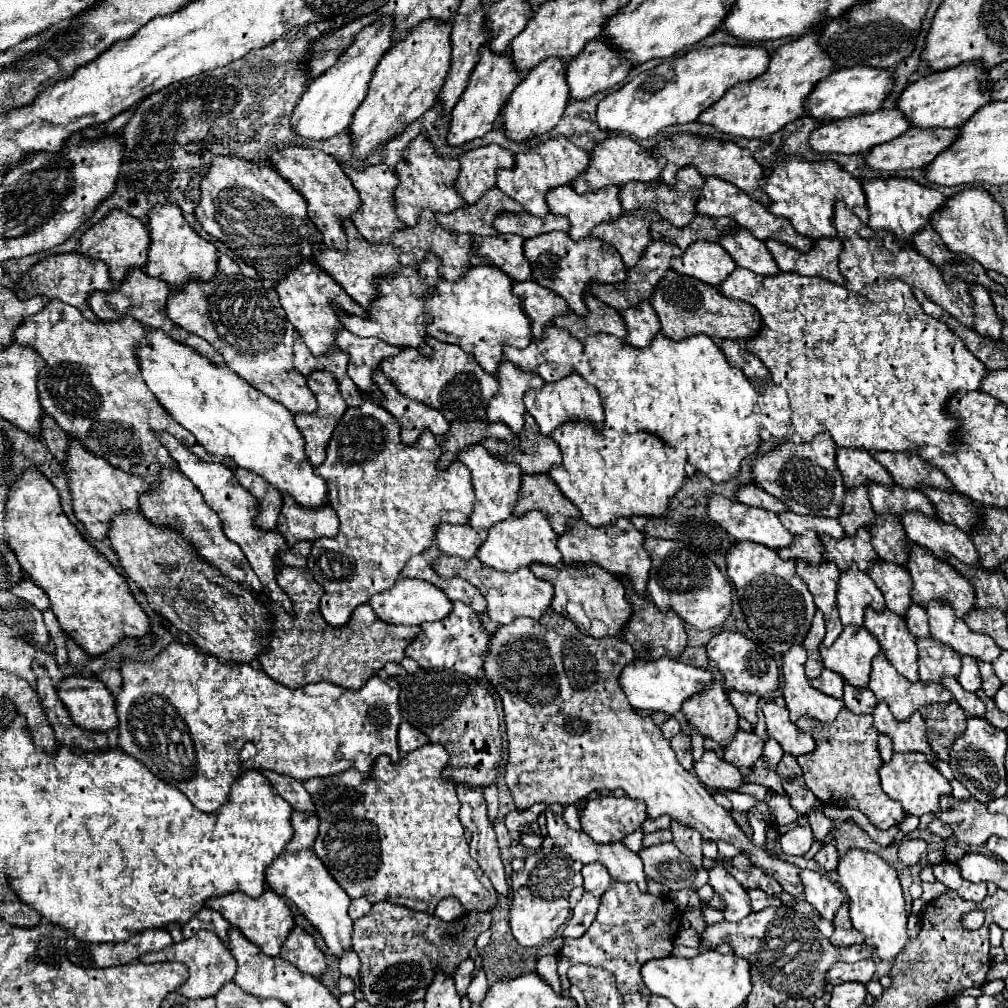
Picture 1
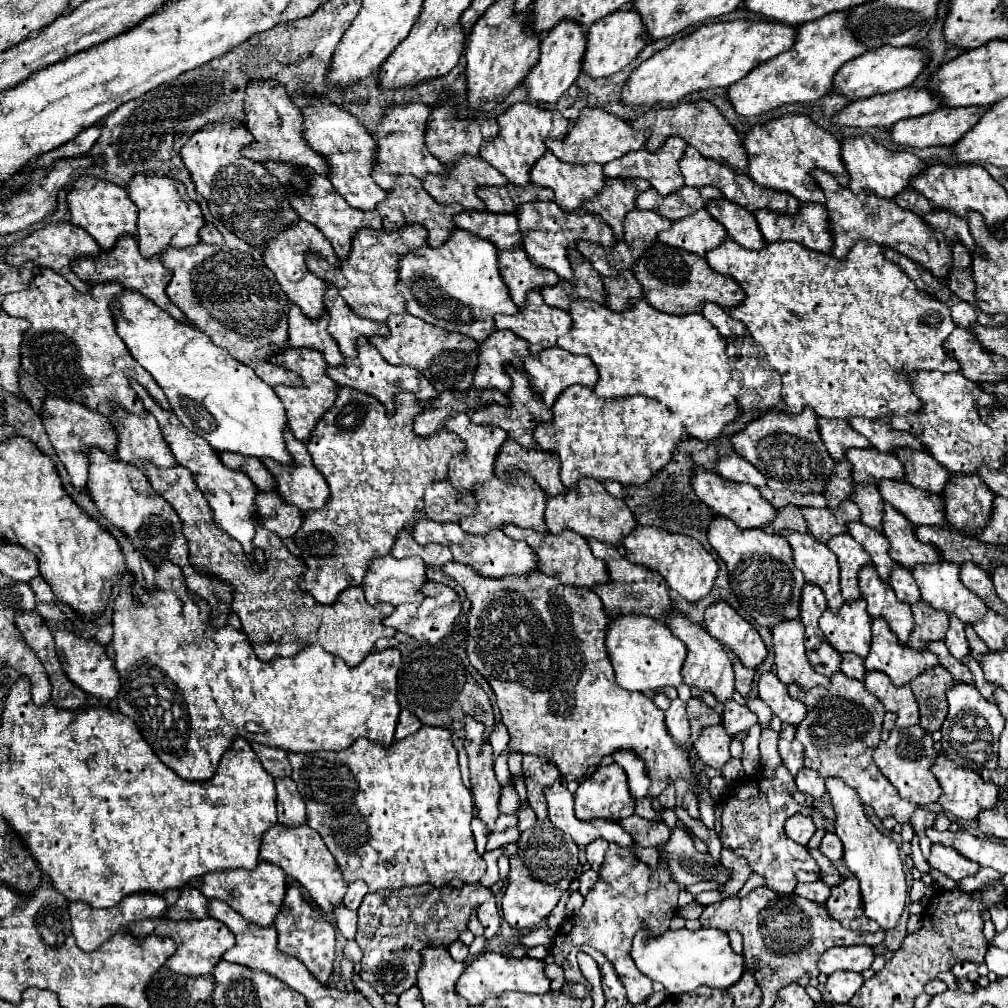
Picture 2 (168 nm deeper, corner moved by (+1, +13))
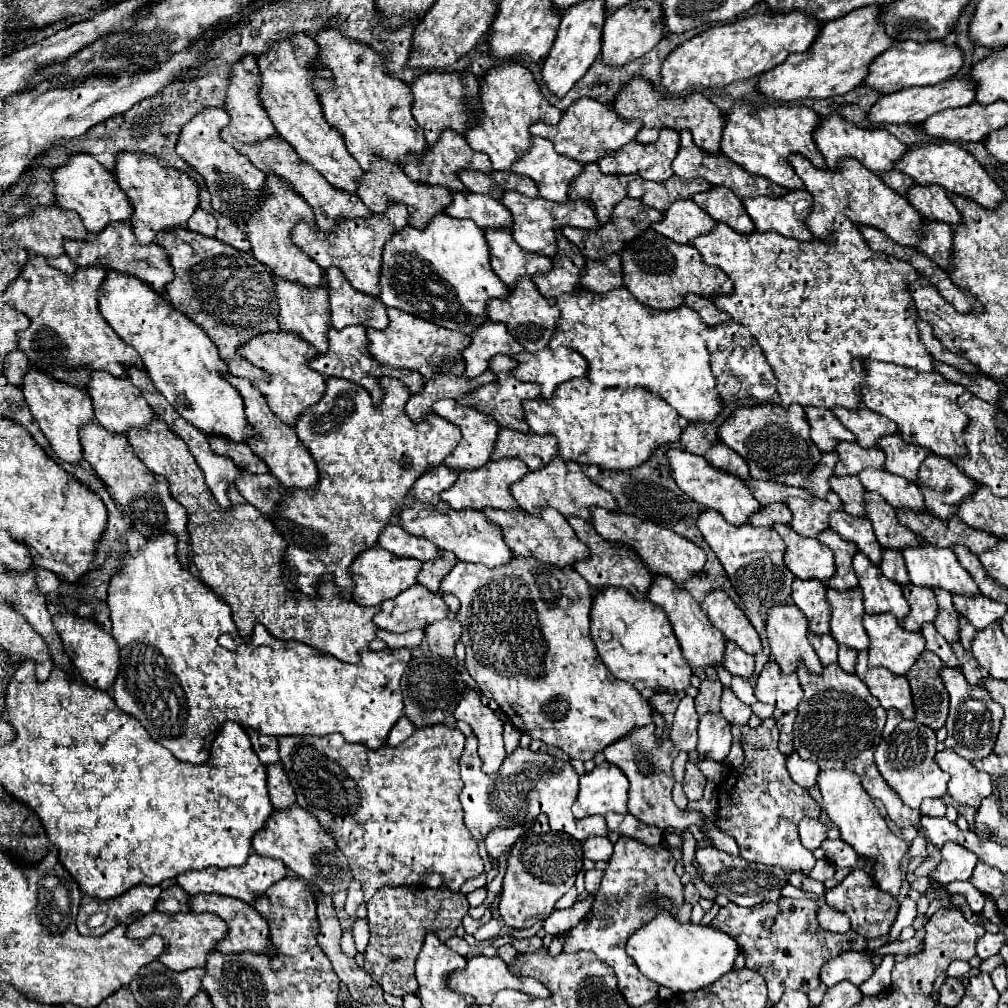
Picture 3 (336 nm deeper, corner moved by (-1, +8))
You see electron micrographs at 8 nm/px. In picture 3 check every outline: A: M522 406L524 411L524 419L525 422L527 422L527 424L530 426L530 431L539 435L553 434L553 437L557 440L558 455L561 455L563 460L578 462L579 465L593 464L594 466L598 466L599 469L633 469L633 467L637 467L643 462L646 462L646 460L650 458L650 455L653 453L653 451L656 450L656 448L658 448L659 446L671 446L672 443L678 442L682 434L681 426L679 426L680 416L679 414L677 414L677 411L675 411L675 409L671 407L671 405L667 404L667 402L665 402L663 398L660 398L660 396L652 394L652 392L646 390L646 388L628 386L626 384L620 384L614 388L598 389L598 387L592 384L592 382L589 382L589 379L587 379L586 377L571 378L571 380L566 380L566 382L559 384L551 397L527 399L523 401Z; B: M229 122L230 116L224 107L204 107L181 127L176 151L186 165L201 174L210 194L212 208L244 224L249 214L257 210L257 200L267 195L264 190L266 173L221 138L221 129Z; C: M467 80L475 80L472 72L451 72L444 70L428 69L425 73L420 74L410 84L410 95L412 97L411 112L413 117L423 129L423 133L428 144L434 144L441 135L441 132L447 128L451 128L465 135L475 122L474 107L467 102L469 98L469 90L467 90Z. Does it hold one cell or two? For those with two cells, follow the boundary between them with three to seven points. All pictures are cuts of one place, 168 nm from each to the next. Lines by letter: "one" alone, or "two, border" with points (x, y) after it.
A: one
B: one
C: one

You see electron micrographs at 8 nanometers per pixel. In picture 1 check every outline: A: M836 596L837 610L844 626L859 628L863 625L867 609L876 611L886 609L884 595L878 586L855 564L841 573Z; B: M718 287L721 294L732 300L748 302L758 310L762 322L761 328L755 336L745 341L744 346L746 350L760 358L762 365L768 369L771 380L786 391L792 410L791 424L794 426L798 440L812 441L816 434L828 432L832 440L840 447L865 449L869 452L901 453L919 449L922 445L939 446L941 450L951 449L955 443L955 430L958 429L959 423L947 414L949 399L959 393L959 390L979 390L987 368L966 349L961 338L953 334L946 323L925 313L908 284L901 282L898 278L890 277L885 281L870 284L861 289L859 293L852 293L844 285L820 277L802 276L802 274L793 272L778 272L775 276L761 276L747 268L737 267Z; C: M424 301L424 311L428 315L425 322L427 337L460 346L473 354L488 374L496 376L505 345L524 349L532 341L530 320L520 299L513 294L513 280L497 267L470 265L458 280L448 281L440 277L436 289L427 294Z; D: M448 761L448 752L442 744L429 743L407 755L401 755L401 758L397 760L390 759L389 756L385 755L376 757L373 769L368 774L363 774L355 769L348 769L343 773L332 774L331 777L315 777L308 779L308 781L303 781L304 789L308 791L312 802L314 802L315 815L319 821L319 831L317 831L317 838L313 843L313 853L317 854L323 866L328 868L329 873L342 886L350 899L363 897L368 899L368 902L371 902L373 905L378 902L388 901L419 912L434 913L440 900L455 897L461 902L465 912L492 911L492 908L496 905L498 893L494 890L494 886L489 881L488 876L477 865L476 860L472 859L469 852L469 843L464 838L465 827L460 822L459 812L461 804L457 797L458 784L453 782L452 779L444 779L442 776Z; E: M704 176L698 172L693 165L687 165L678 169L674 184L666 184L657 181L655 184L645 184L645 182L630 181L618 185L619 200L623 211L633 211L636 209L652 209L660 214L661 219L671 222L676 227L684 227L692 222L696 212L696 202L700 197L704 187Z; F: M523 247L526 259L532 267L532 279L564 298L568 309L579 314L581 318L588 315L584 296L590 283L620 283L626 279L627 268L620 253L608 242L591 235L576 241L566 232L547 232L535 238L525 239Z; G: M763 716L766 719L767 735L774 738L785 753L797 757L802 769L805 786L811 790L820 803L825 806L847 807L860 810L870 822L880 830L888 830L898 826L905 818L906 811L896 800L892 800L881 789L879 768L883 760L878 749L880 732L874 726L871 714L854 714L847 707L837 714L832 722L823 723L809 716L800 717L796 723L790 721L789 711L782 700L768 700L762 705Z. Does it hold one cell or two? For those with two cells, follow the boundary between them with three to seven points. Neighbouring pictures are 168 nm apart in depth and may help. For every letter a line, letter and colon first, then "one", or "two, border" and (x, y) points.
A: one
B: one
C: one
D: one
E: one
F: one
G: two, border (794, 723), (806, 732), (815, 744), (812, 751), (801, 753), (797, 757)

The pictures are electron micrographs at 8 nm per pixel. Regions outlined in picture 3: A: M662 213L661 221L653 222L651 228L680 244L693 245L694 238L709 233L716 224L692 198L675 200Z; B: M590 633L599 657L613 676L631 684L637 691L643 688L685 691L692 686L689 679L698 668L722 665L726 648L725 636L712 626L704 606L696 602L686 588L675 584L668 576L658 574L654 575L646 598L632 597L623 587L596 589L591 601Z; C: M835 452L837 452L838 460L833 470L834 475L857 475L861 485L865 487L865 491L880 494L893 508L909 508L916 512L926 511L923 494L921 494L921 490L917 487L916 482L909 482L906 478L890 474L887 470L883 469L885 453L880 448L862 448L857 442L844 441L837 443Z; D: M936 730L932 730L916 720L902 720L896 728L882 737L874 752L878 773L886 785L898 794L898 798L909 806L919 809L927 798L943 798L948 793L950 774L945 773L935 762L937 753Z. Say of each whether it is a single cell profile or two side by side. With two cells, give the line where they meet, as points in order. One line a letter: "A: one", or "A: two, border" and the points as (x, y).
A: one
B: two, border (646, 596), (666, 614), (674, 636), (681, 648), (681, 653), (694, 670)
C: two, border (882, 469), (867, 467), (855, 474)
D: one

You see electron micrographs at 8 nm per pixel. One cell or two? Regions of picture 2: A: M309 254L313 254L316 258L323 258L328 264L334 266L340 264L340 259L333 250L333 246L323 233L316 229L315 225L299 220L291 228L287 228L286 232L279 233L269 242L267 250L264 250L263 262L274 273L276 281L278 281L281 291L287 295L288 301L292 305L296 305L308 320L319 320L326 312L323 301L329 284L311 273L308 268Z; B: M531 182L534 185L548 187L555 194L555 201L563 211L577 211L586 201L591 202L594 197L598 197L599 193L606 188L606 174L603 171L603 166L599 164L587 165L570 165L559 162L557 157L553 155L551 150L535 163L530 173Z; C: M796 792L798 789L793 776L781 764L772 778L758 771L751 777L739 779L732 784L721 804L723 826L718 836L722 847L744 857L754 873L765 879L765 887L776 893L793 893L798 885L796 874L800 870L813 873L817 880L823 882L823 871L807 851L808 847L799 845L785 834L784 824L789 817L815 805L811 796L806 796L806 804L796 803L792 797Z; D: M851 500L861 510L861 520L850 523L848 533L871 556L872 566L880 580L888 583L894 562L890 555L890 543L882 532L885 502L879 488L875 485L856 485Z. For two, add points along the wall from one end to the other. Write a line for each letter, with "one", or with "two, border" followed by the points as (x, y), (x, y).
A: one
B: one
C: one
D: two, border (859, 520), (870, 526), (881, 532)

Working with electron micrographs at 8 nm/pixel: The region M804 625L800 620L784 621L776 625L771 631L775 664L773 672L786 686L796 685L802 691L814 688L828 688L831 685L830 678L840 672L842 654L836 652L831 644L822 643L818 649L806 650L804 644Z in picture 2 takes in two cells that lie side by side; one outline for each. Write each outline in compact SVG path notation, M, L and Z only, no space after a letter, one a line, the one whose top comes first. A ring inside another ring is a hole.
M800 620L784 621L771 631L775 664L773 672L786 686L796 685L802 691L828 688L831 680L812 669L804 644L804 625Z
M826 641L818 649L808 650L806 655L816 673L831 678L840 672L842 654L836 652Z

